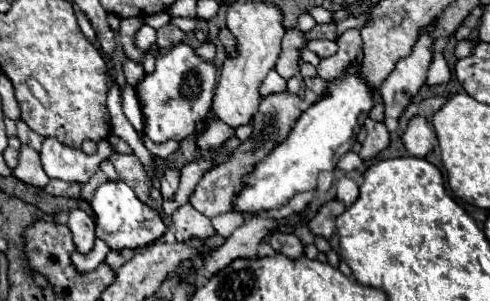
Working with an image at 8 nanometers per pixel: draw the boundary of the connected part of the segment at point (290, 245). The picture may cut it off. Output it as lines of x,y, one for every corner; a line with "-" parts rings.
274,231
270,235
270,245
276,253
282,253
286,255
288,259
298,259
302,257
304,249
302,249
302,243
298,241
298,237
294,233
280,233
280,231

